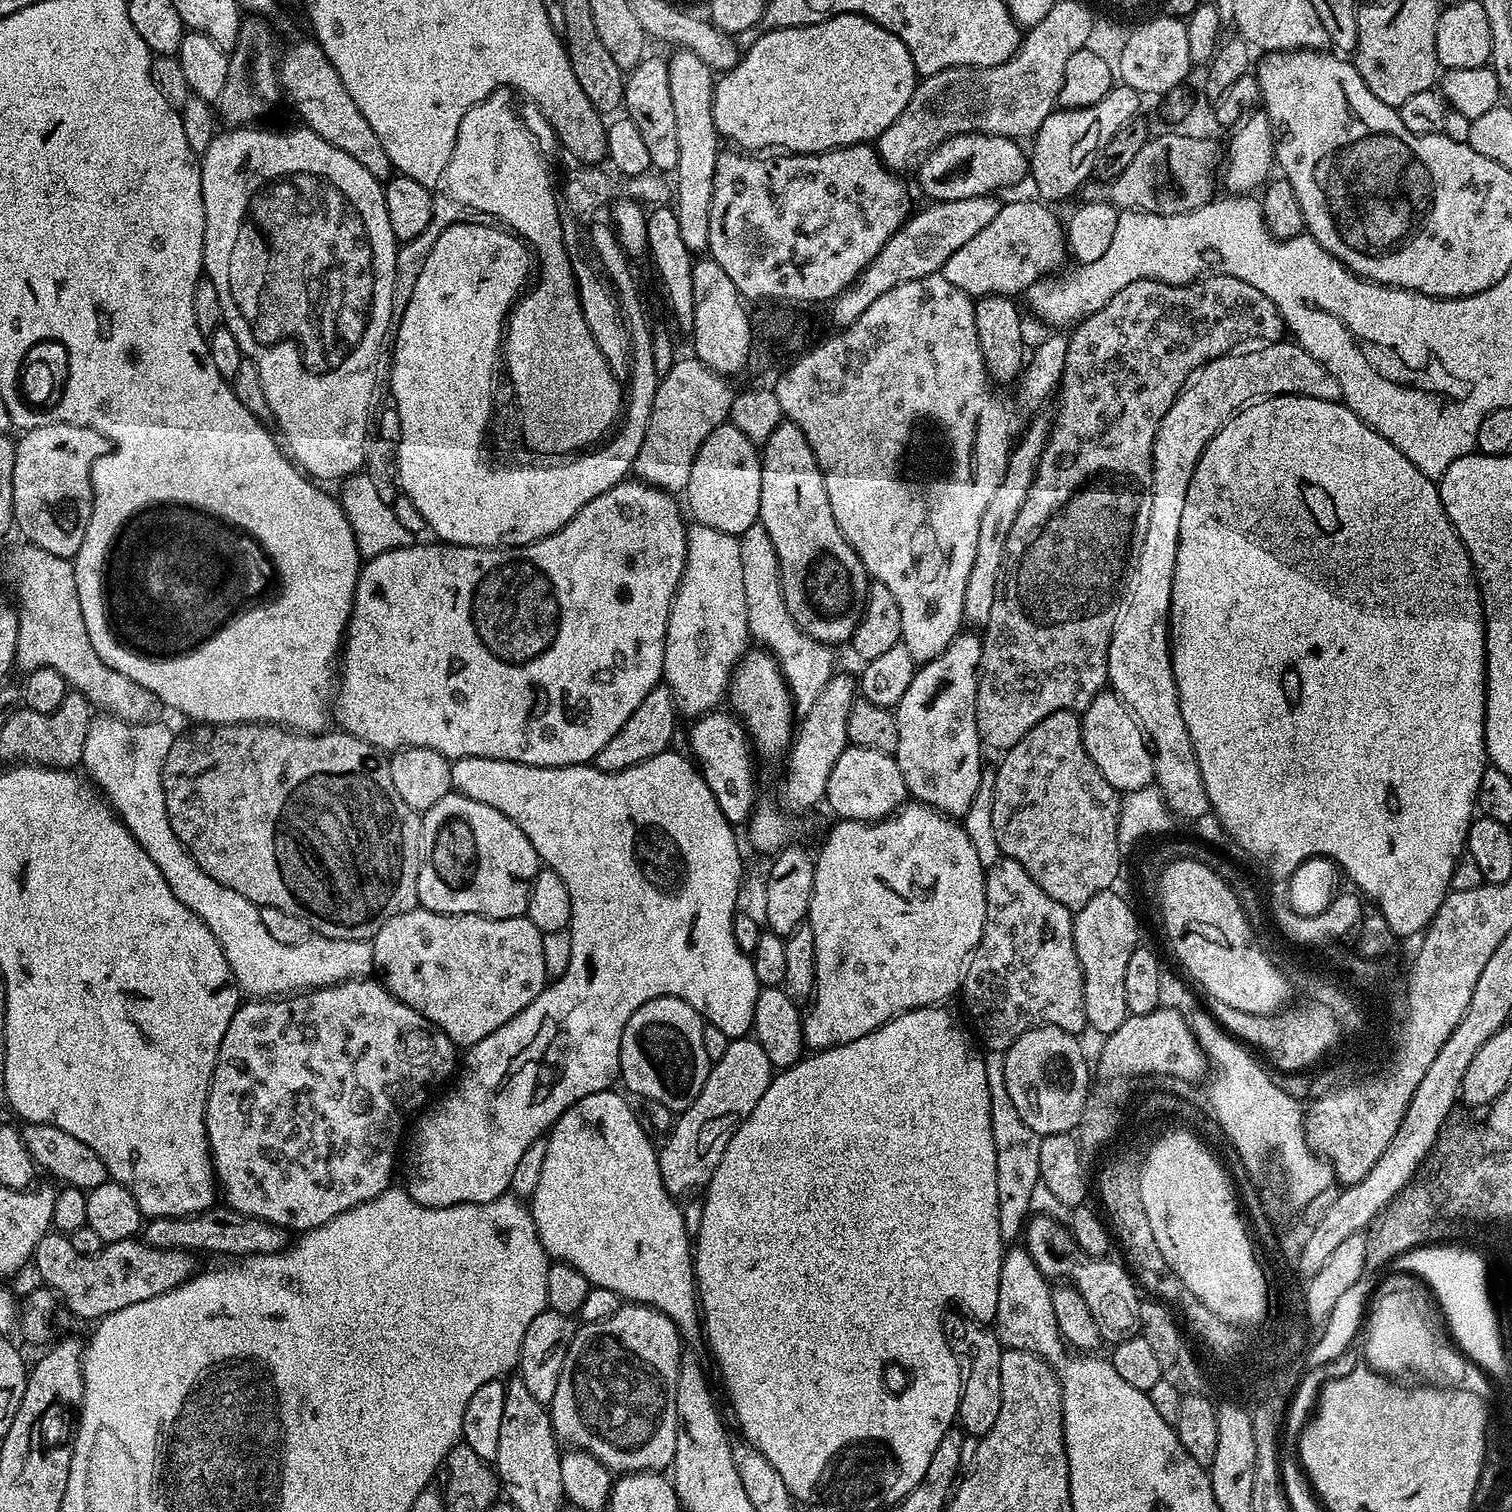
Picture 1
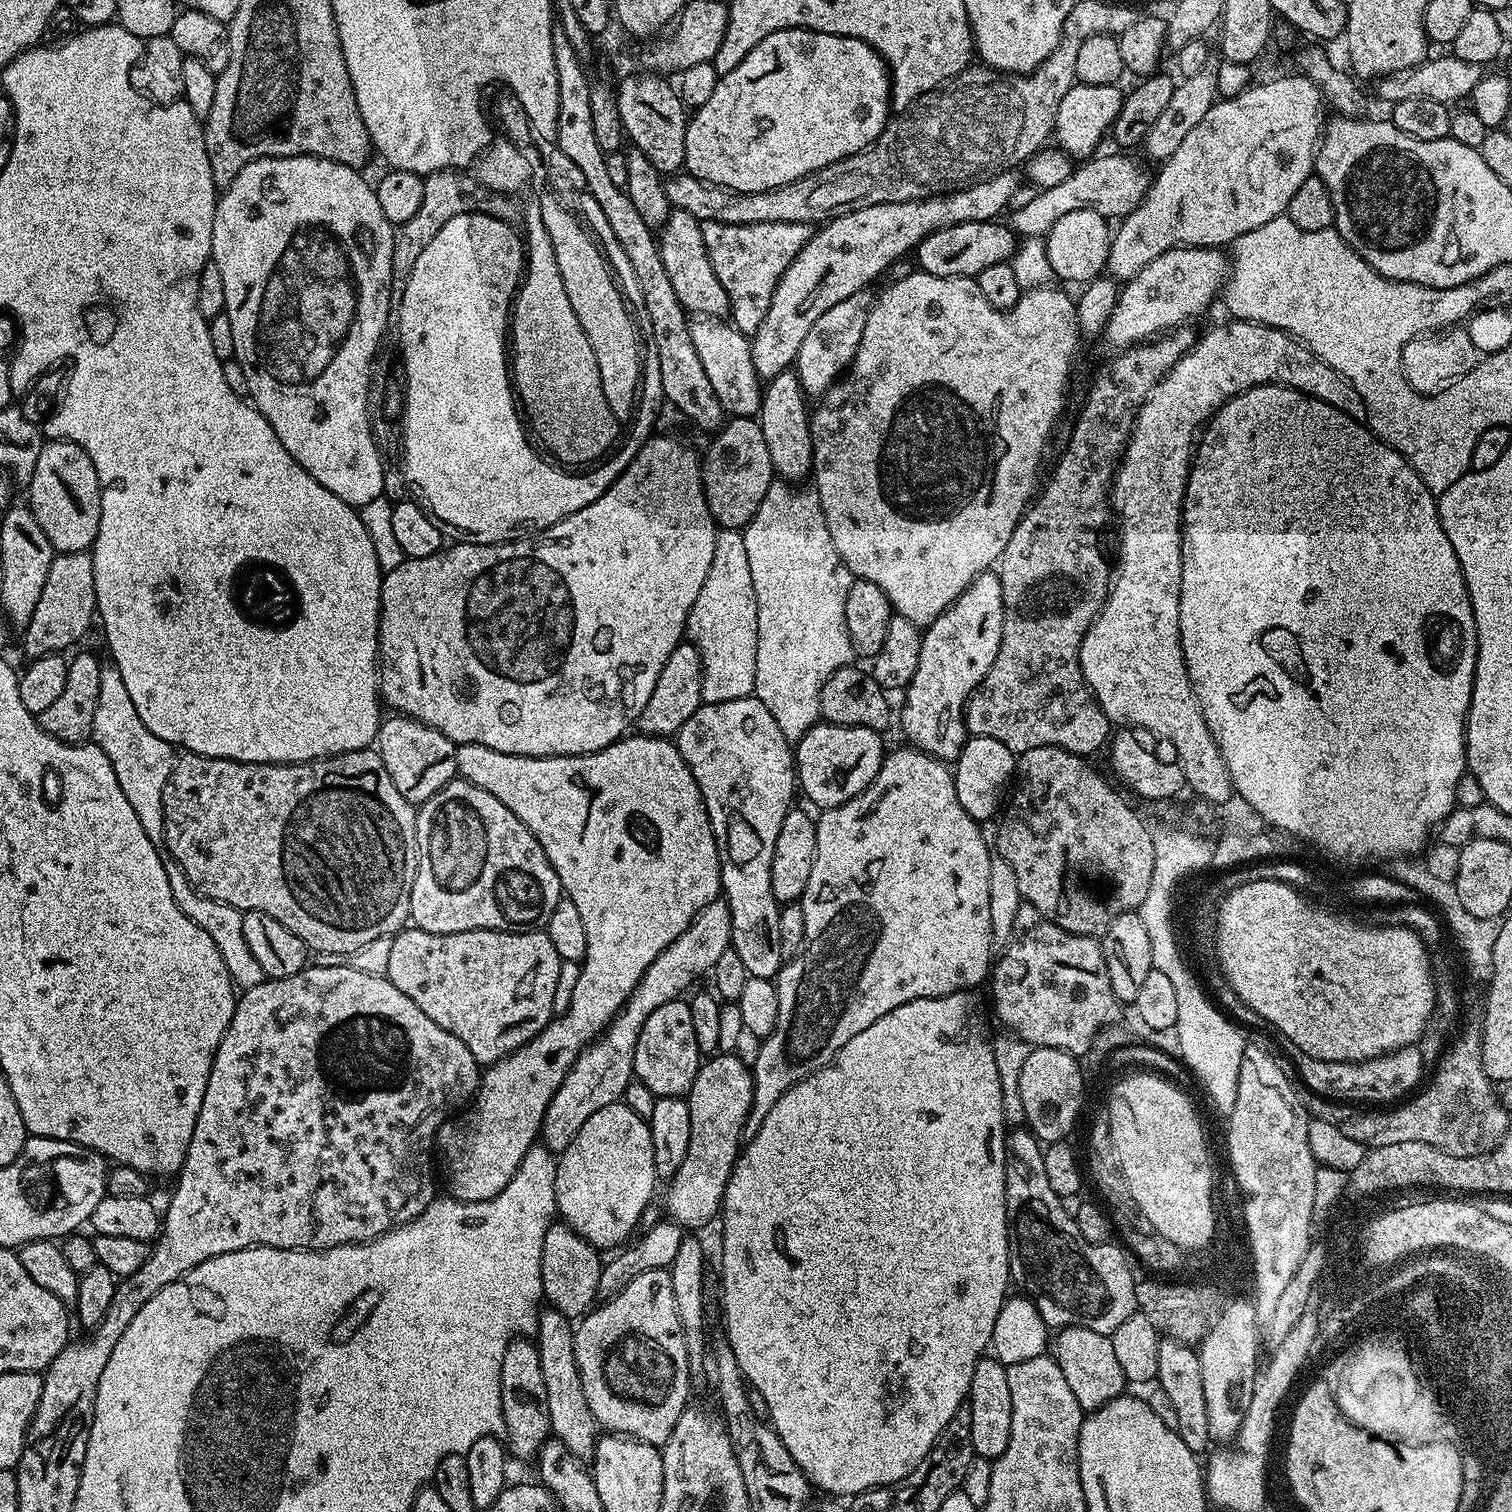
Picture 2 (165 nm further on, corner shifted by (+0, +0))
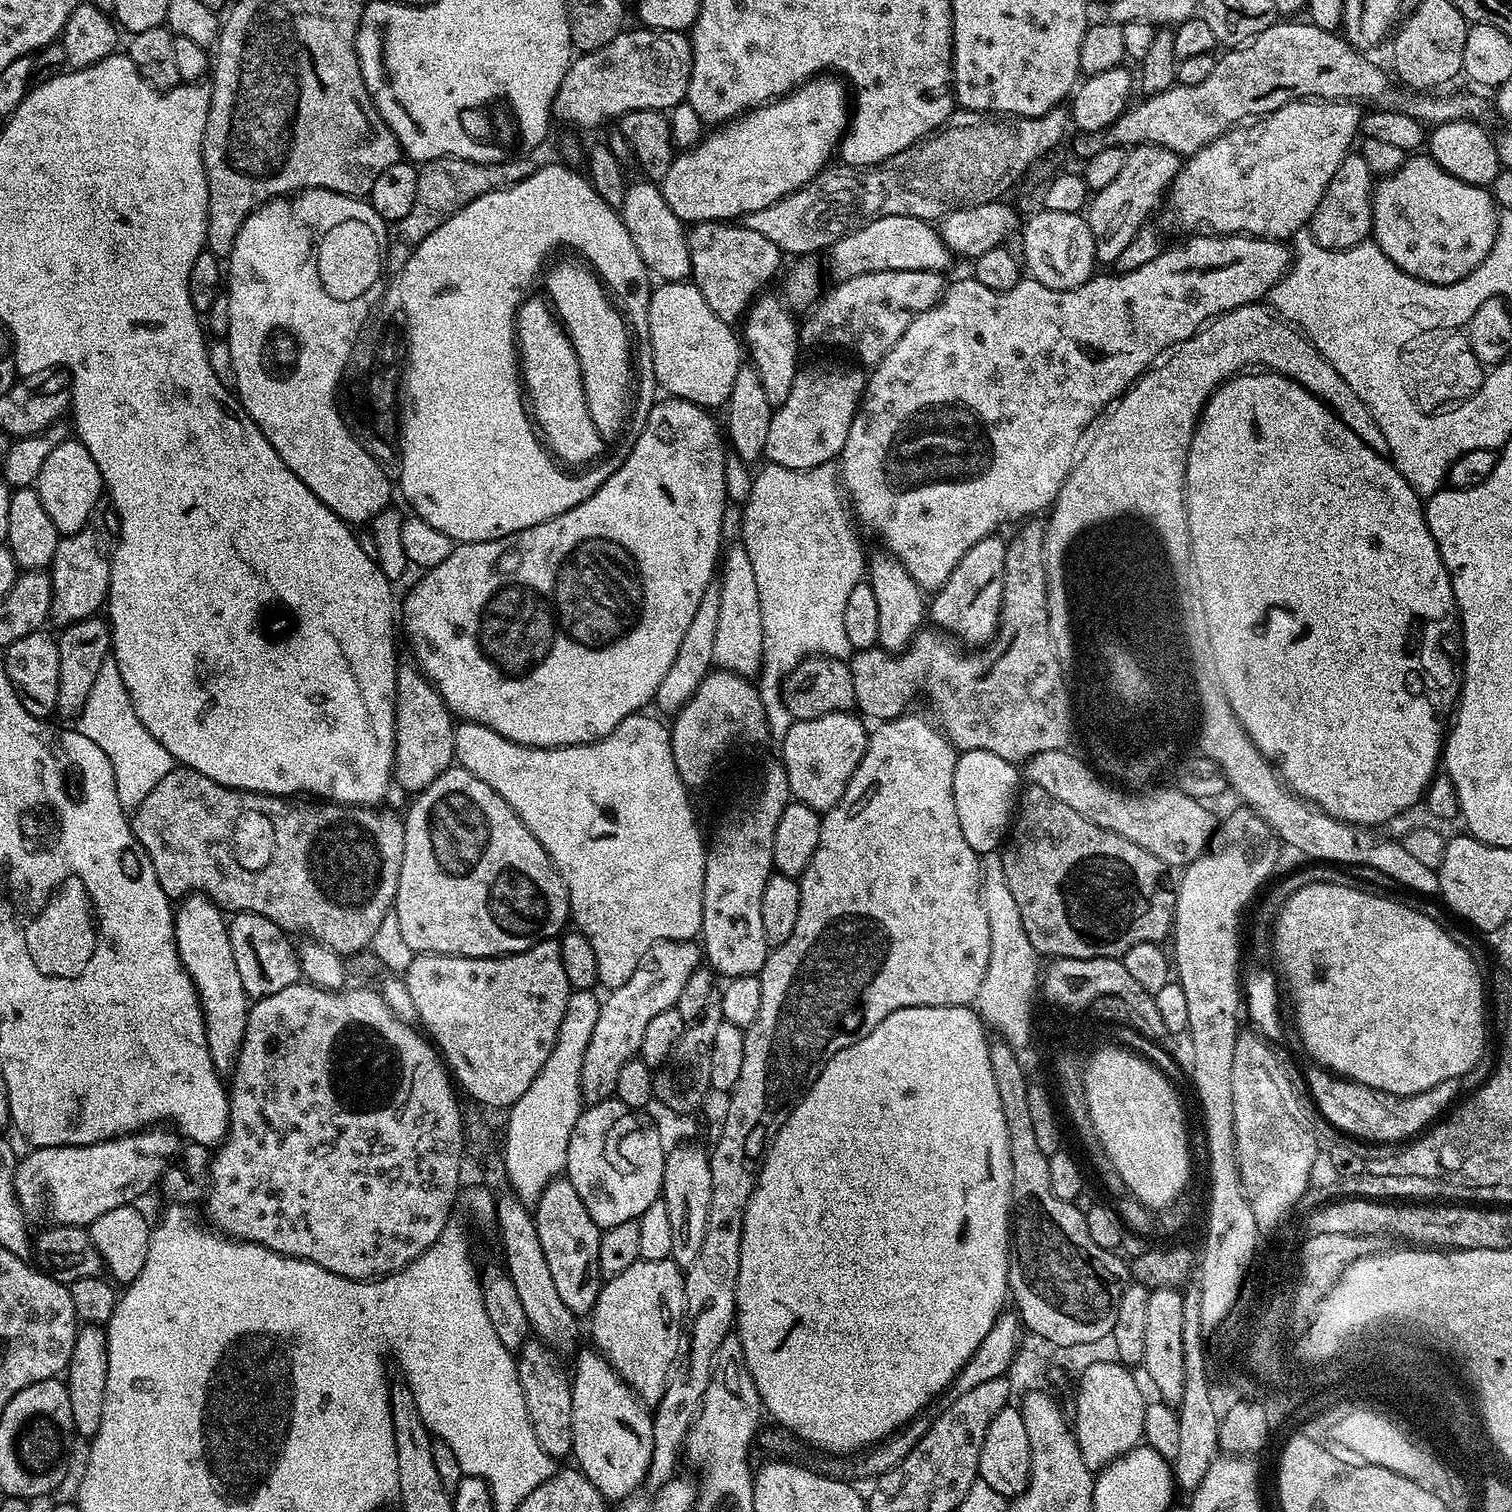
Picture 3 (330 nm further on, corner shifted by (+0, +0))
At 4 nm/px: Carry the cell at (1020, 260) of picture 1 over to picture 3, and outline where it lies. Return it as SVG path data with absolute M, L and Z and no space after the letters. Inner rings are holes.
M883 216L870 220L837 240L827 256L828 268L836 275L837 281L882 270L930 270L947 273L948 263L954 260L953 253L949 252L939 231L929 221L913 216Z

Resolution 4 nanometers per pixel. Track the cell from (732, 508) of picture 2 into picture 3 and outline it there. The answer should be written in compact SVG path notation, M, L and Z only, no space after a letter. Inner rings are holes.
M834 362L805 366L797 371L786 402L779 405L778 420L771 424L770 438L767 439L764 451L769 463L786 466L787 469L813 469L814 466L831 463L839 457L867 384L865 371L858 366L852 368Z

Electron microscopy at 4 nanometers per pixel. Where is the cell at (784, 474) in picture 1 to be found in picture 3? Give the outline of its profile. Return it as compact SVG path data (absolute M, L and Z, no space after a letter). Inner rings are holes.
M768 295L757 296L743 317L742 340L746 345L747 359L758 370L758 378L762 382L762 390L766 390L766 398L770 398L773 406L779 406L786 402L790 388L794 385L798 365L801 363L802 345L798 339L797 317L779 295Z

